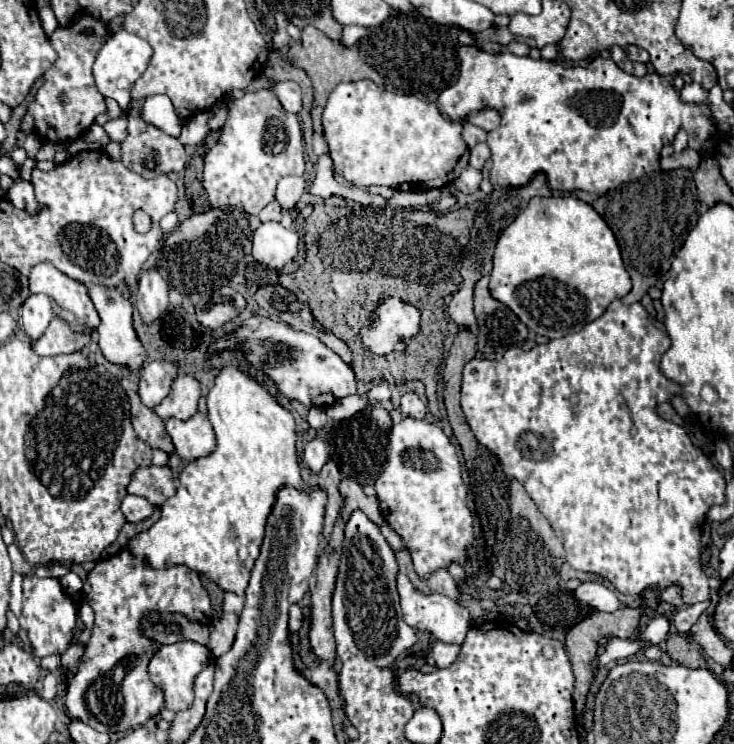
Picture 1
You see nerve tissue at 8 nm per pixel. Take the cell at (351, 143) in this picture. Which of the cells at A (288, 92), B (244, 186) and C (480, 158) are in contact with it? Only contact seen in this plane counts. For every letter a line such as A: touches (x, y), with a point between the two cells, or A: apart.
A: apart
B: apart
C: touches (469, 156)

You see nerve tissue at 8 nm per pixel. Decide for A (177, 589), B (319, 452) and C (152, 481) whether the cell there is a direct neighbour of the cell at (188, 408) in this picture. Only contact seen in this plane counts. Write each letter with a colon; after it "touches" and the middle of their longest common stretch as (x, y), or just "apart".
A: apart
B: apart
C: apart

